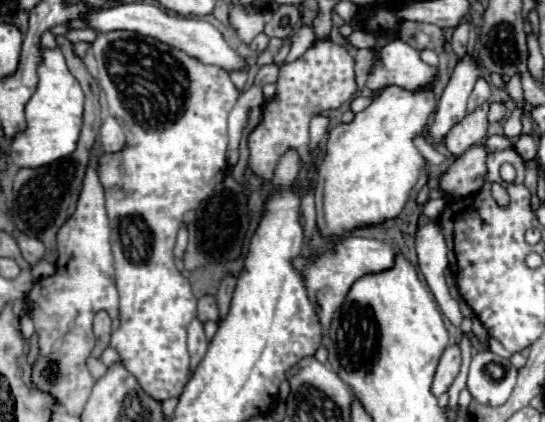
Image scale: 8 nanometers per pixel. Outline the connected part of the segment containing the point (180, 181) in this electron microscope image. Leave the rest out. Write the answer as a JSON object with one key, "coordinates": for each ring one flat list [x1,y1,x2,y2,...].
{"coordinates":[[126,30,98,34,98,38,92,42,92,54,94,54,96,62,98,62,98,82,100,82,102,90,104,90,104,96,106,96,108,114,114,116,122,124,122,128,126,132,126,146,120,152,116,152,116,154,104,154,100,158,100,182,102,182,104,190,106,190,106,210,108,210,110,228,112,228,110,244,112,244,114,270,116,270,114,282,116,282,116,290,120,294,120,328,116,332,112,332,110,346,120,354,120,362,138,380,138,384,142,386,142,390,150,398,162,402,166,398,178,396,182,392,186,380,188,380,188,374,190,374,190,356,188,356,188,348,186,348,186,328,192,322,192,318,196,316,196,296,192,294,190,282,176,268,172,250,174,250,174,244,176,244,176,234,178,234,178,226,180,226,182,216,188,210,196,208,202,200,206,200,206,196,210,196,210,192,214,192,216,176,220,176,220,182,226,176,226,170,228,170,228,162,226,162,228,126,226,126,226,120,228,120,228,114,230,114,232,106,236,104,238,90,234,90,234,84,232,84,230,76,222,68,218,68,218,66,206,66,200,60,190,58,190,56,186,56,180,50,172,50,168,44,162,44,162,42,158,42,154,38,140,38,140,36,134,36,132,32,126,32]]}

